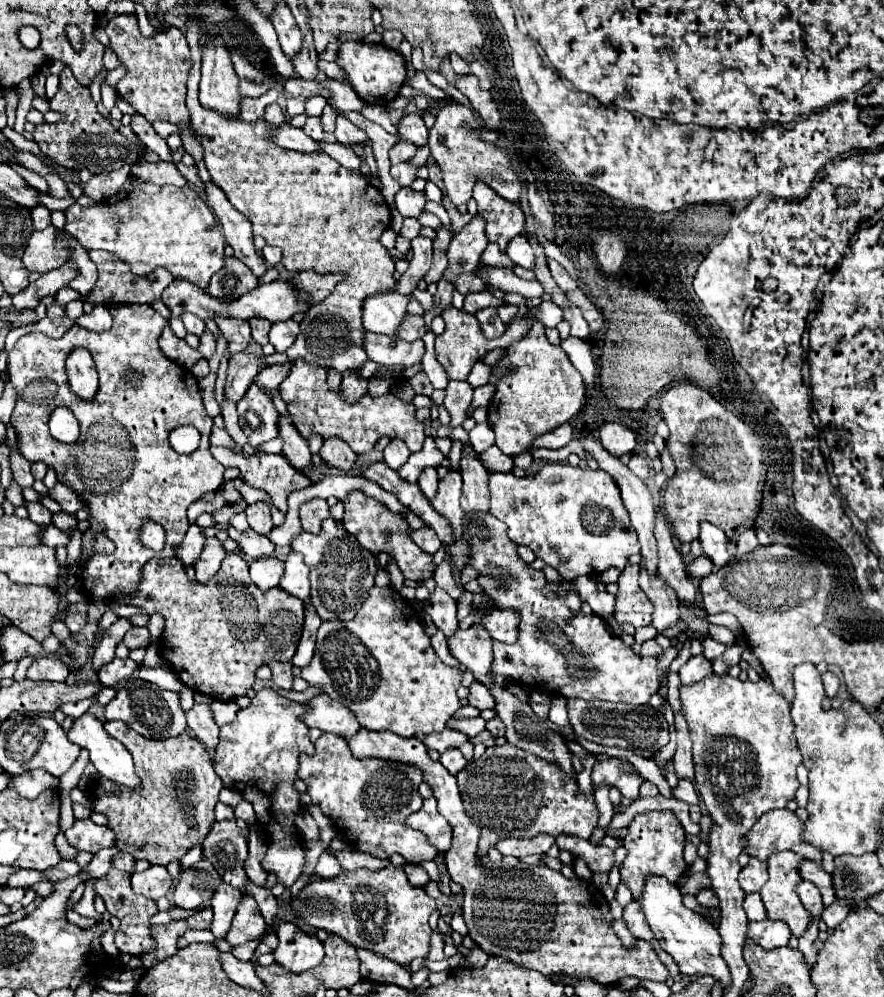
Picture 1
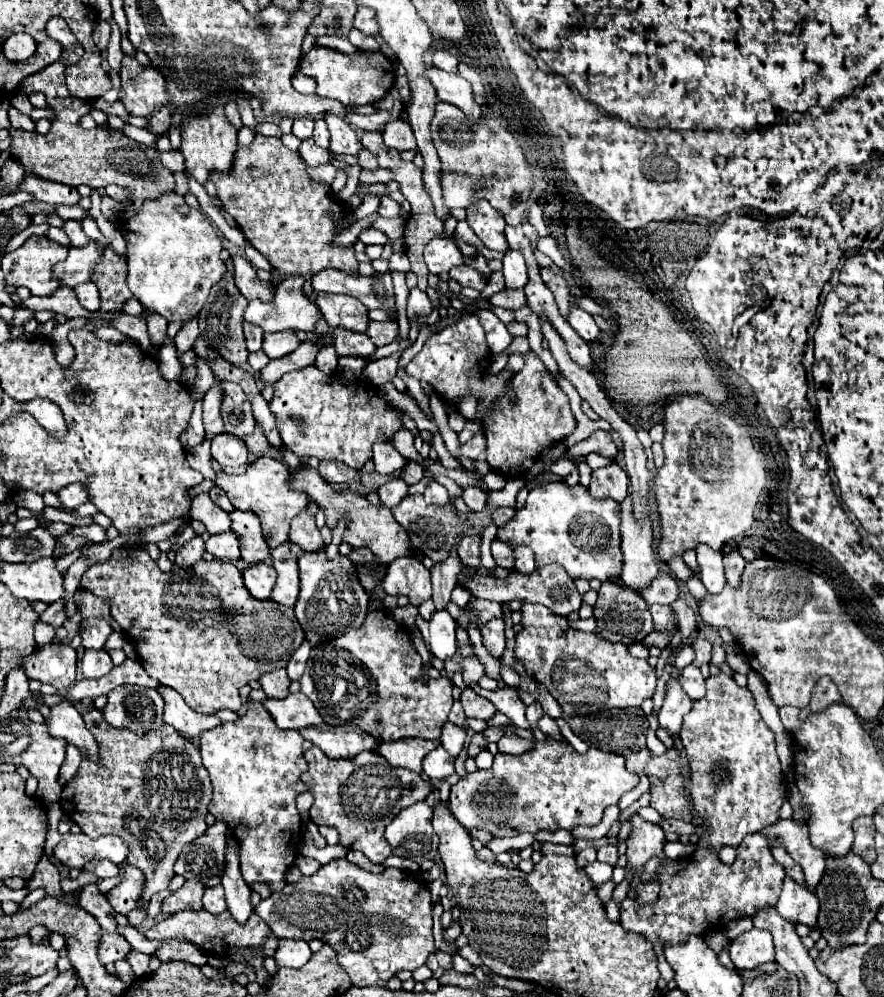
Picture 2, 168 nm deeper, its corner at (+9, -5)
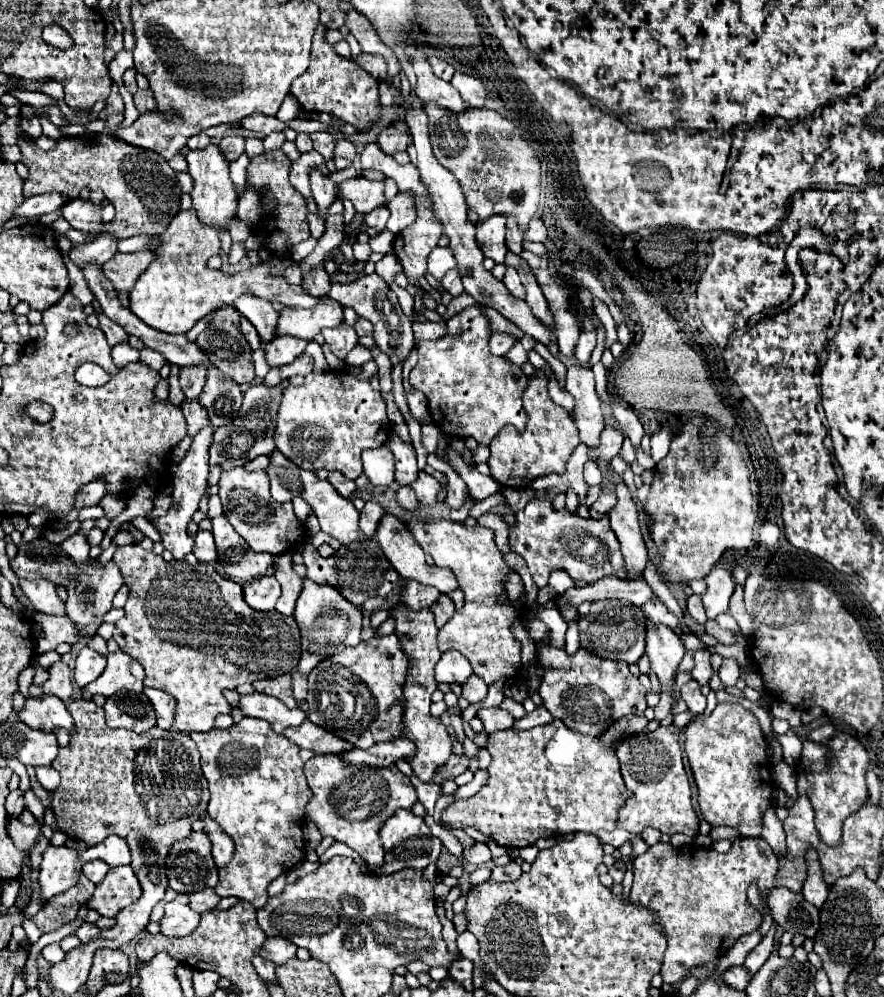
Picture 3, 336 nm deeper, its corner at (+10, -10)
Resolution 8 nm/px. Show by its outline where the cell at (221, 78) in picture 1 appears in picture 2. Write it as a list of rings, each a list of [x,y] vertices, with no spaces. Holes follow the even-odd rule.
[[[216,105],[214,109],[210,109],[210,113],[186,115],[180,133],[182,133],[180,151],[186,159],[186,171],[192,173],[192,177],[198,183],[204,183],[212,171],[230,171],[232,169],[232,155],[236,151],[236,133],[238,131],[224,115],[222,105]]]

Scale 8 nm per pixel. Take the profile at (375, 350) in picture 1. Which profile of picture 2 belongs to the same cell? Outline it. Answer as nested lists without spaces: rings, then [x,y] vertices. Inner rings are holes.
[[[342,327],[334,329],[334,347],[338,355],[356,355],[362,359],[368,359],[376,351],[376,345],[372,343],[372,339],[368,339],[366,333],[354,333]]]

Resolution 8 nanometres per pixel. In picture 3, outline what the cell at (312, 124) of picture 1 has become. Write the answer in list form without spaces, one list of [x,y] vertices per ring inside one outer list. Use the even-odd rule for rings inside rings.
[[[317,168],[311,170],[309,178],[311,178],[311,192],[317,202],[317,216],[325,218],[329,206],[337,200],[337,186],[327,176],[323,176]]]

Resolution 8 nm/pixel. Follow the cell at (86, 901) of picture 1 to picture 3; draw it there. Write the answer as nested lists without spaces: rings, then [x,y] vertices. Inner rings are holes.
[[[55,942],[55,944],[49,944],[49,946],[45,946],[45,948],[41,950],[41,954],[43,954],[43,958],[45,958],[45,960],[47,960],[49,964],[61,962],[61,960],[65,958],[65,952],[61,950],[59,942]]]

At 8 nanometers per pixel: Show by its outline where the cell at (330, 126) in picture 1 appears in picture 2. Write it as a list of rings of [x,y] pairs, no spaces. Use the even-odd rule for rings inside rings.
[[[316,119],[316,127],[314,127],[314,141],[328,149],[328,141],[330,141],[330,133],[328,133],[328,127],[326,127],[326,121],[324,119]]]

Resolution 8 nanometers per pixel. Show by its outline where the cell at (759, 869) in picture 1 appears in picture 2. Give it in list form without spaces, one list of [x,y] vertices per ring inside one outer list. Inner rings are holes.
[[[760,833],[746,835],[736,847],[736,853],[736,861],[730,867],[724,865],[714,851],[694,851],[690,857],[666,863],[650,859],[644,867],[644,879],[650,879],[656,873],[660,875],[660,899],[648,907],[638,907],[628,897],[622,901],[620,925],[626,931],[644,935],[648,943],[658,947],[656,957],[662,965],[662,977],[666,981],[672,981],[672,967],[666,963],[662,953],[664,941],[680,943],[690,933],[704,935],[710,923],[708,917],[716,917],[710,925],[718,927],[720,919],[726,923],[740,917],[752,917],[756,909],[776,905],[784,881],[784,869],[774,861],[768,841]]]

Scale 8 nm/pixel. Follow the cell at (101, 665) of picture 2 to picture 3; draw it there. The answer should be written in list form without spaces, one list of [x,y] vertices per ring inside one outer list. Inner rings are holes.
[[[83,648],[75,660],[75,668],[73,668],[73,680],[79,688],[85,688],[89,682],[97,680],[101,676],[101,672],[105,670],[105,656],[101,656],[99,652],[91,650],[91,648]]]

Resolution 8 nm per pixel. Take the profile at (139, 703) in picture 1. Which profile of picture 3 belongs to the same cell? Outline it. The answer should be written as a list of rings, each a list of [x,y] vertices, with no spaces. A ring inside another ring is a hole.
[[[117,692],[105,702],[105,718],[109,728],[125,728],[137,734],[155,726],[155,710],[143,692]]]

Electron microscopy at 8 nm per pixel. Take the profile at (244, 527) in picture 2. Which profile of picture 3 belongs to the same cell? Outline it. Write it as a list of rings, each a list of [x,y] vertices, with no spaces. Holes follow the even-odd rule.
[[[225,516],[211,518],[211,534],[219,552],[221,572],[235,582],[251,582],[265,576],[273,564],[273,556],[259,554],[249,548],[249,544],[233,530]]]

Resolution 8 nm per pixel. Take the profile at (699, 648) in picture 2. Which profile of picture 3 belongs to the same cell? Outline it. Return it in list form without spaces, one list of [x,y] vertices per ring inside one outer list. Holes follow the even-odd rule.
[[[697,650],[697,652],[695,652],[695,668],[693,668],[693,672],[691,672],[691,678],[697,680],[701,686],[709,684],[711,676],[713,676],[713,668],[711,668],[711,664],[709,664],[709,656],[711,656],[711,654],[709,654],[707,650]]]

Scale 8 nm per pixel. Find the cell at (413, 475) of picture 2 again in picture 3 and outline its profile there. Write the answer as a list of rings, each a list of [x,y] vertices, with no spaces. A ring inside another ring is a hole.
[[[391,434],[385,444],[395,456],[395,480],[401,486],[409,486],[417,478],[417,460],[415,450],[409,442],[403,442],[397,434]]]

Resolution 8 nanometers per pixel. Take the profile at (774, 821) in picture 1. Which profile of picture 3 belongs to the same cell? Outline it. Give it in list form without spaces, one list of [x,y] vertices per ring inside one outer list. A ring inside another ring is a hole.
[[[811,848],[807,852],[807,880],[803,884],[803,896],[805,900],[809,900],[815,908],[823,908],[825,900],[827,900],[827,884],[821,878],[821,866],[819,866],[819,858],[817,852]]]

